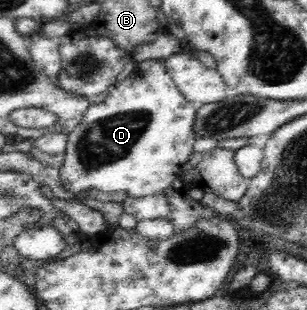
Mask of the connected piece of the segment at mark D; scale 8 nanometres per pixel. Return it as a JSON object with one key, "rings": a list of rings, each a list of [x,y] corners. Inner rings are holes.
{"rings":[[[149,59],[134,63],[134,70],[123,81],[108,87],[105,95],[92,101],[81,123],[68,134],[67,151],[59,168],[61,180],[74,194],[95,188],[112,192],[124,191],[131,197],[143,197],[161,191],[177,182],[181,169],[195,149],[195,117],[197,109],[179,91],[178,85],[167,71],[166,59]]]}

